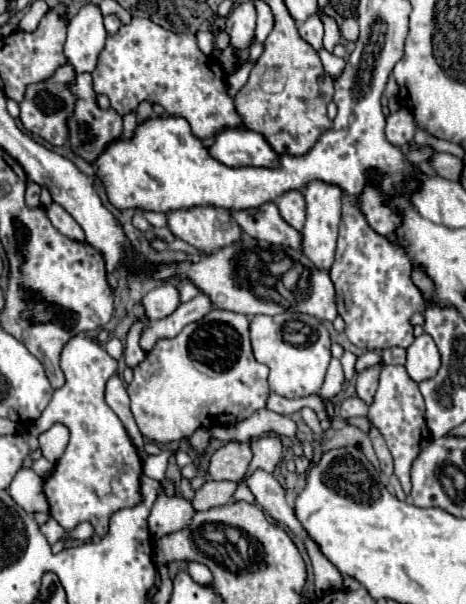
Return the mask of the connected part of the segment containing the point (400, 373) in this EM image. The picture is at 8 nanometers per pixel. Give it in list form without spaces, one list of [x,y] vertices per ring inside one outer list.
[[[384,366],[380,374],[380,386],[374,394],[374,400],[368,410],[368,420],[382,432],[386,438],[388,450],[394,456],[394,474],[398,476],[402,490],[406,496],[410,494],[410,466],[418,452],[422,450],[422,428],[424,428],[424,442],[430,438],[424,422],[424,398],[418,390],[418,384],[410,380],[404,366]]]

